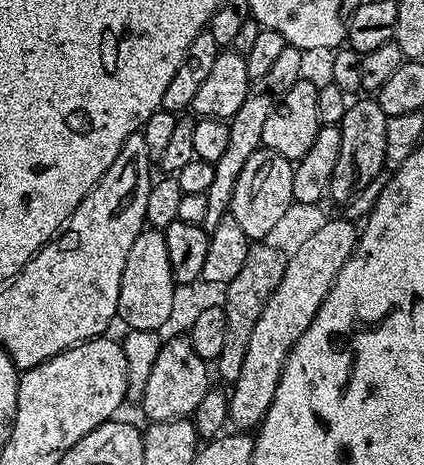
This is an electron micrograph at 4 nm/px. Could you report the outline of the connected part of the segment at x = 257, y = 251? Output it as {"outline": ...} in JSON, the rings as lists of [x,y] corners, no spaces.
{"outline":[[[256,243],[246,255],[246,263],[242,263],[242,271],[234,275],[234,279],[223,290],[222,308],[226,315],[226,347],[222,347],[222,355],[214,363],[214,369],[220,372],[225,383],[238,379],[242,371],[242,359],[246,359],[246,343],[250,343],[250,331],[254,331],[254,323],[258,323],[258,315],[262,315],[262,307],[274,295],[278,283],[282,283],[282,275],[288,266],[289,254],[268,245],[272,243]]]}

